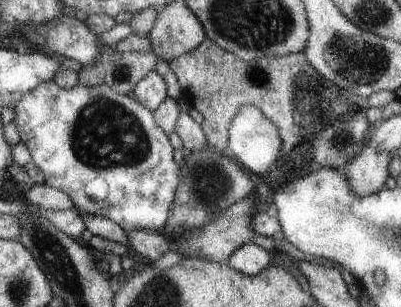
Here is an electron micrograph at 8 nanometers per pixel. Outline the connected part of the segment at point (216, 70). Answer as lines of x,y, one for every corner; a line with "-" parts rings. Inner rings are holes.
205,37
194,49
170,59
167,64
180,85
179,95
187,99
190,108
201,113
203,119
201,128
210,149
222,152
226,147
228,124
238,111
238,107
244,105
256,107
276,127
281,141
280,153
276,163
263,173
262,181
268,187
283,185
292,179
304,177
320,167
342,168
352,161
370,135
372,125
365,118
365,111
368,108
366,98
354,95
351,91
346,91
317,74
310,67
303,52
246,61
238,59
229,51
224,51

